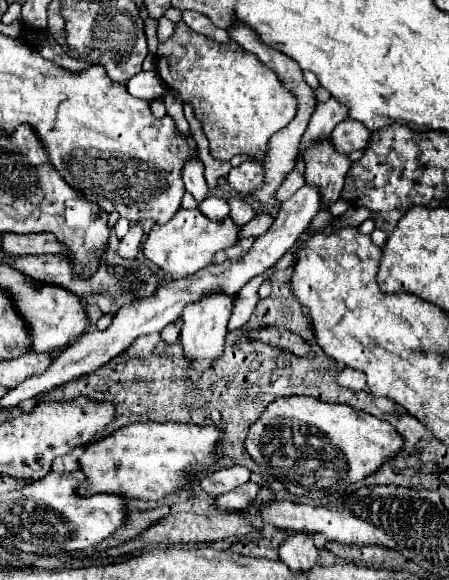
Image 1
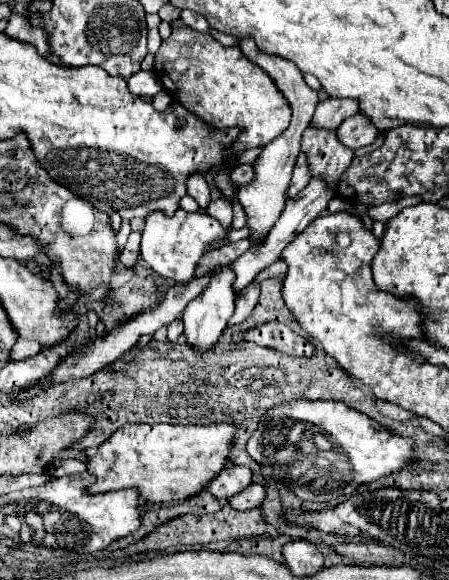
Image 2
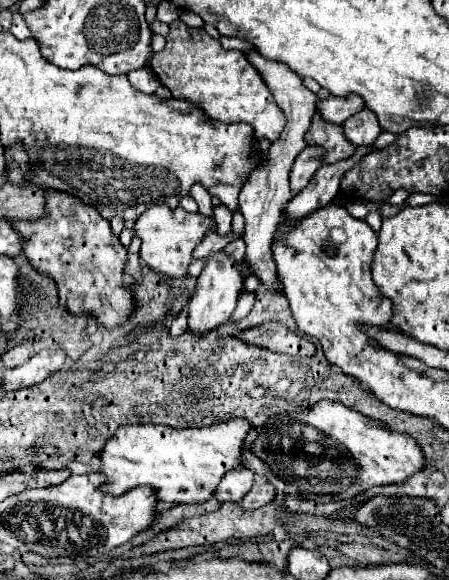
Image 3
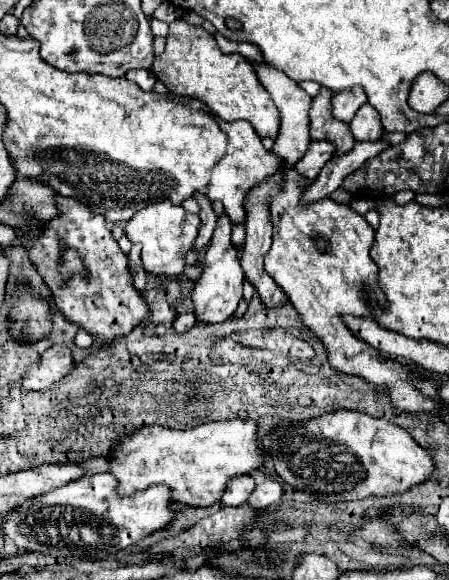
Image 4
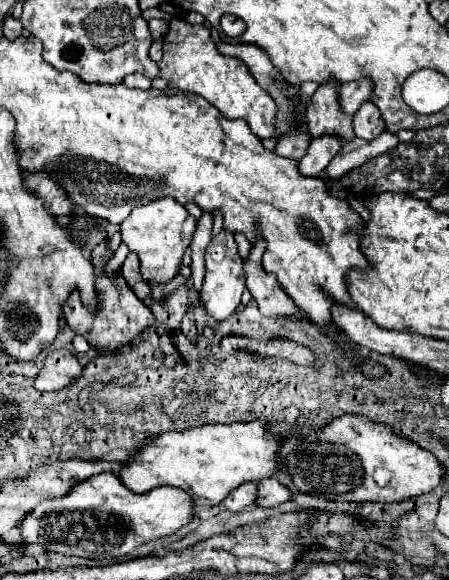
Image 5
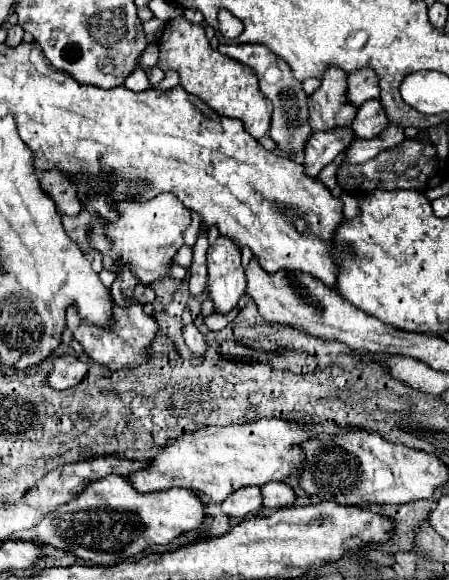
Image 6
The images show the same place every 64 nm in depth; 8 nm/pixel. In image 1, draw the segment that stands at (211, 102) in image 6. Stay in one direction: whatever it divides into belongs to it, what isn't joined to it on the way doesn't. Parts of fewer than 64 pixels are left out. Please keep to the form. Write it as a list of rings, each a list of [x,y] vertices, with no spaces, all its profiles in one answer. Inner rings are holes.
[[[178,22],[170,40],[158,44],[156,70],[162,82],[194,108],[216,160],[248,154],[262,160],[272,134],[288,126],[296,114],[296,96],[286,92],[278,76],[236,42],[218,44]]]

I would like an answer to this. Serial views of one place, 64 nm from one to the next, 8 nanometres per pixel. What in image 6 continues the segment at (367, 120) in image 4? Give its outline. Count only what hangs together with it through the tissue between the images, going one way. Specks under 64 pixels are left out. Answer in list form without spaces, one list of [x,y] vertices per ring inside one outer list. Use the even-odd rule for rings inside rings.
[[[368,100],[358,108],[358,114],[352,122],[356,138],[376,138],[388,126],[388,114],[384,112],[380,100]]]

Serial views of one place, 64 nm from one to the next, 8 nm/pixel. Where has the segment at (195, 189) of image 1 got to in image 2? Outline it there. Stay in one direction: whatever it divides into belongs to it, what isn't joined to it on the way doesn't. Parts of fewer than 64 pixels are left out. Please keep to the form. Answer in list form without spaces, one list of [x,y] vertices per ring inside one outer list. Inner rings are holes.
[[[194,174],[188,178],[188,194],[200,204],[202,210],[206,210],[206,206],[210,204],[210,188],[202,176]]]

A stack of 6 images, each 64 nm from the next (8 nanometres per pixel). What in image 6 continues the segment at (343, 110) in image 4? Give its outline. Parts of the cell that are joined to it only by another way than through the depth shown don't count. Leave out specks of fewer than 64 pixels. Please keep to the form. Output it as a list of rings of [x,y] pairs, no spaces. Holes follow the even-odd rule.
[[[362,68],[362,72],[352,72],[348,76],[348,98],[356,108],[362,106],[366,100],[378,96],[380,96],[378,76],[376,72],[372,72],[372,68]]]

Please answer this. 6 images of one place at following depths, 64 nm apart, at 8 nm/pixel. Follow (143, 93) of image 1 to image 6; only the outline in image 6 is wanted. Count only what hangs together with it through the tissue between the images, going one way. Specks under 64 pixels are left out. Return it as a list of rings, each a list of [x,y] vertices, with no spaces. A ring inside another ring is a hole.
[[[136,68],[136,70],[124,80],[124,86],[130,88],[130,90],[134,90],[134,92],[142,92],[142,90],[148,90],[148,88],[150,88],[150,82],[148,82],[148,78],[146,78],[146,72],[140,70],[140,68]]]

